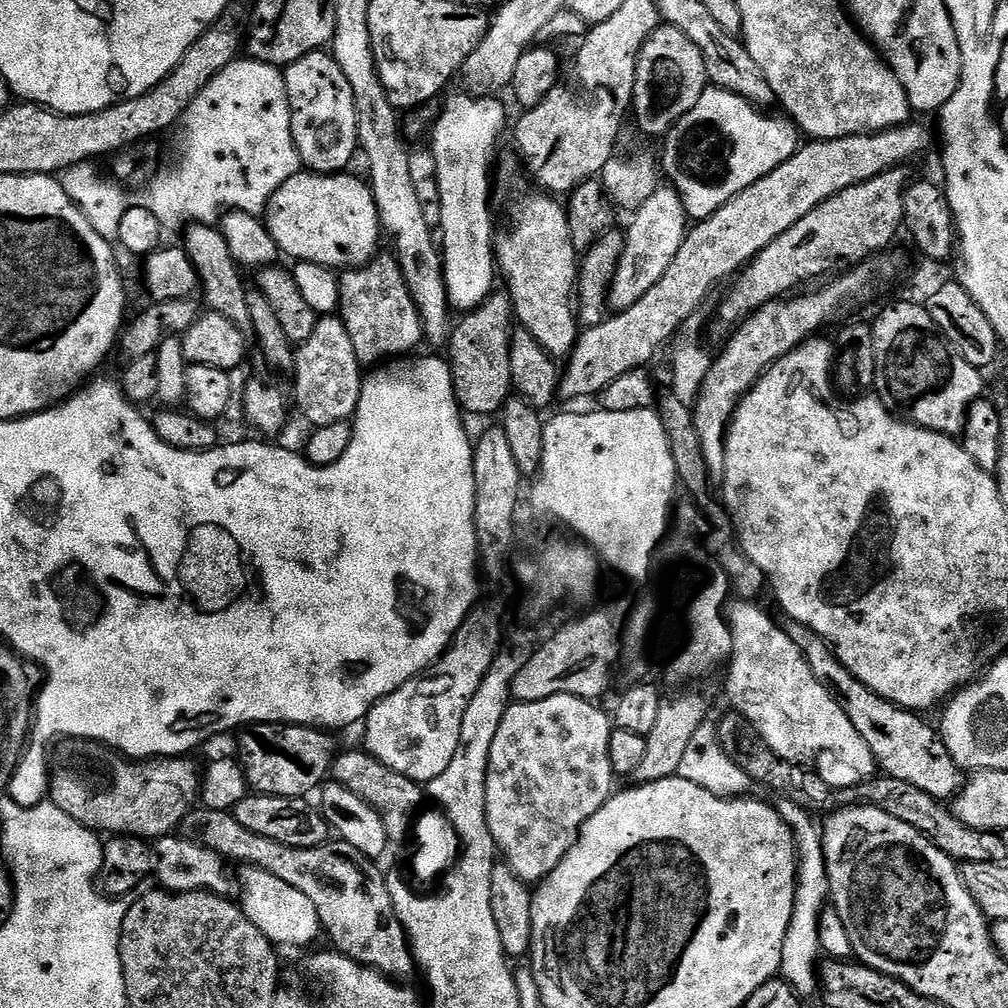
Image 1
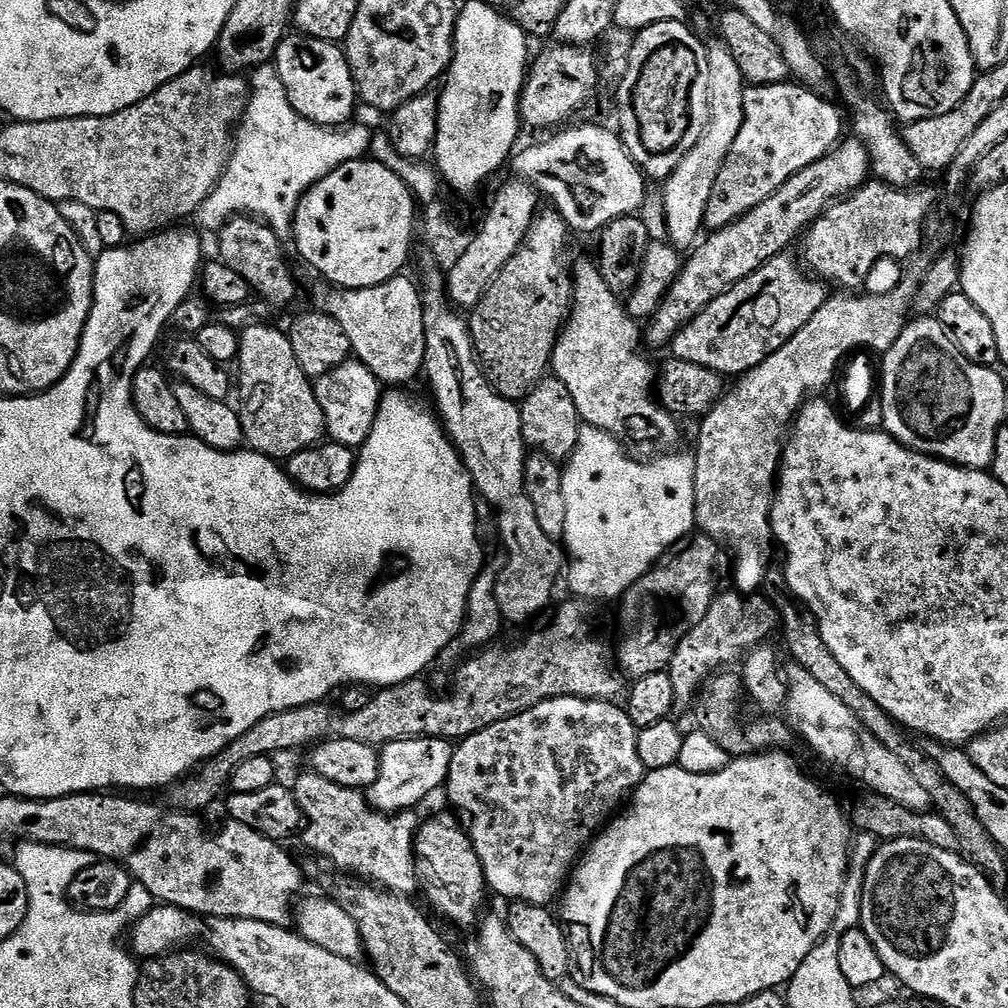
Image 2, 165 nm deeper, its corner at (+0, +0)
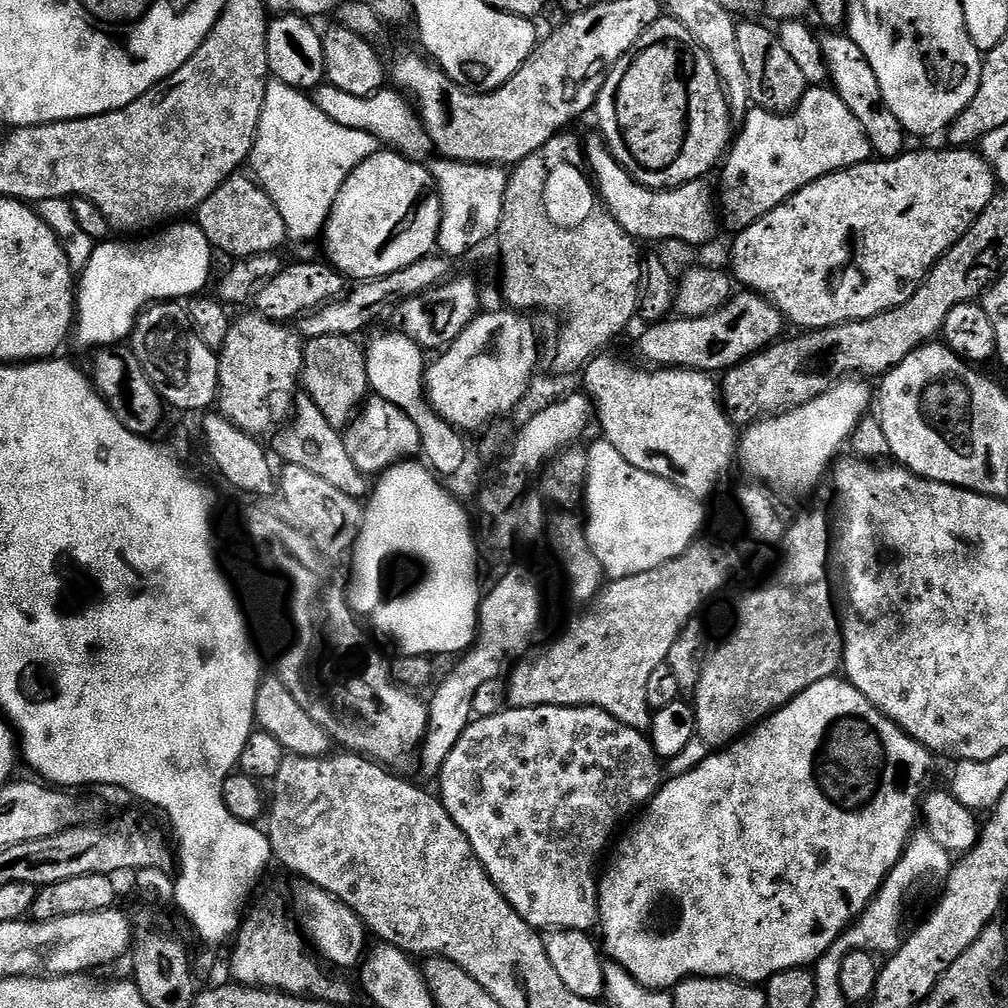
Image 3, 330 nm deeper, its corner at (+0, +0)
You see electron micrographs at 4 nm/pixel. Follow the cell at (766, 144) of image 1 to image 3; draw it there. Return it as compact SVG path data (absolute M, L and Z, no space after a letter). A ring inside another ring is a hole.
M828 86L809 87L799 106L785 116L753 107L743 120L744 125L741 128L739 125L726 153L726 159L719 169L721 172L718 212L722 217L723 227L728 227L729 233L732 234L742 232L754 222L758 222L758 218L762 218L767 212L789 200L807 184L812 184L831 172L840 172L844 168L865 164L874 156L870 138L866 138L866 130L862 130L862 122L858 122L858 118L854 118L854 114L846 110L846 102L842 102L836 91Z

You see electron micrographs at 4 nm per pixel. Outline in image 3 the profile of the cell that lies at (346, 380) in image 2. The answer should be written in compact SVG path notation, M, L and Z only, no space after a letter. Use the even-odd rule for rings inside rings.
M373 394L365 399L362 407L352 417L351 424L343 429L342 435L346 454L350 454L354 466L358 466L358 470L368 478L385 472L394 464L408 462L421 455L418 427L398 406Z

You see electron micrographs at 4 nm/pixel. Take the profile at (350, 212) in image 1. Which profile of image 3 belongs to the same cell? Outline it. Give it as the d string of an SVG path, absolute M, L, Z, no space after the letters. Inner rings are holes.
M378 150L366 162L362 162L346 178L338 198L334 202L328 221L324 223L322 241L328 251L327 263L345 277L363 282L394 274L414 262L433 255L437 247L440 228L440 200L436 184L429 169L423 163L416 163L401 156L395 150Z

